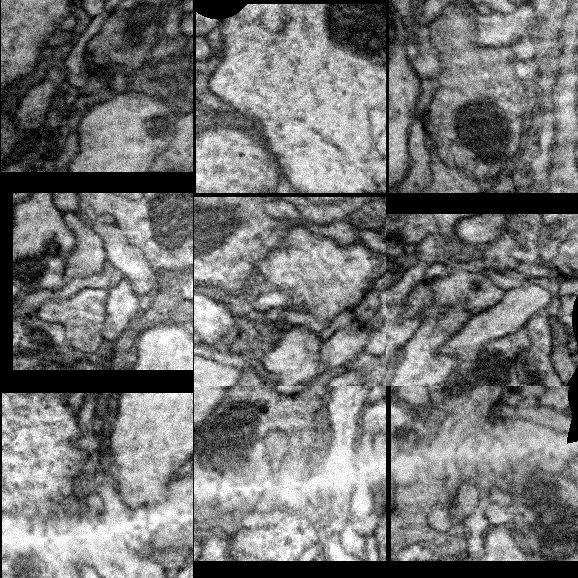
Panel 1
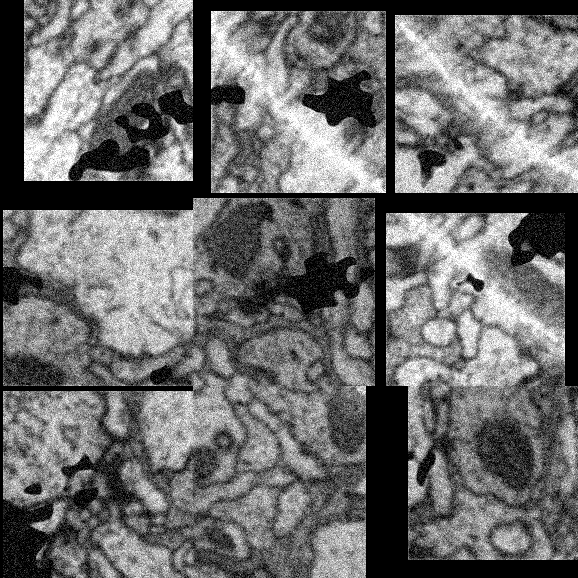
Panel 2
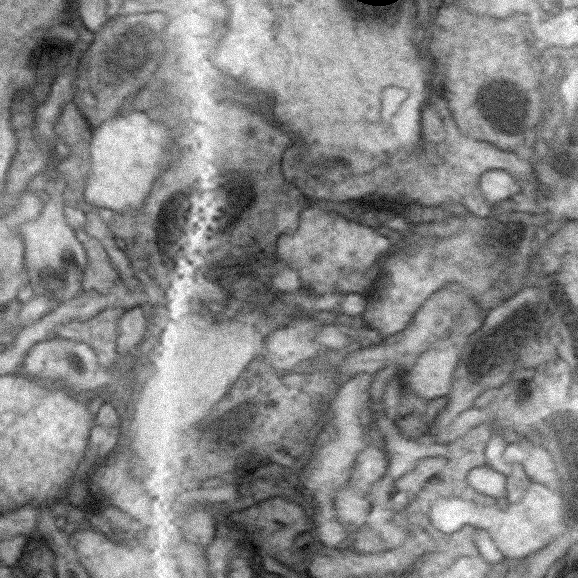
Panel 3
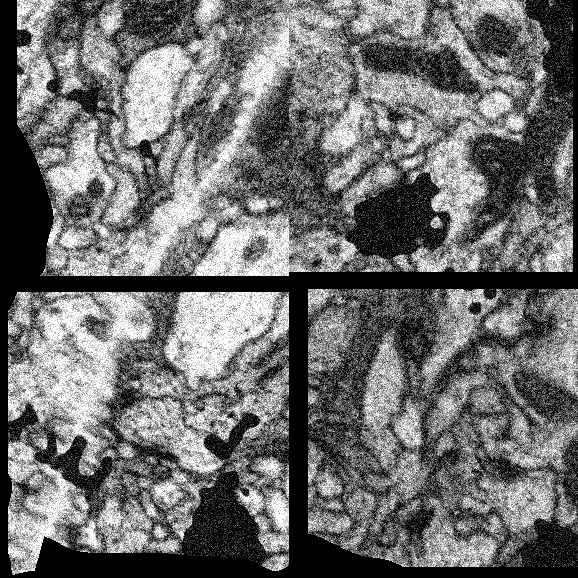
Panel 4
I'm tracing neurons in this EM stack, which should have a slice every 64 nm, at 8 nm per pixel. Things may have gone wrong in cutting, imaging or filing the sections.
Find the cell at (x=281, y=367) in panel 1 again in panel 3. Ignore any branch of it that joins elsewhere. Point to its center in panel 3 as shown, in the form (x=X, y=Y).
(x=288, y=347)

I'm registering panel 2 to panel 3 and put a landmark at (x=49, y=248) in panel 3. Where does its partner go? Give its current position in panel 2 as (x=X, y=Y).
(x=204, y=420)

